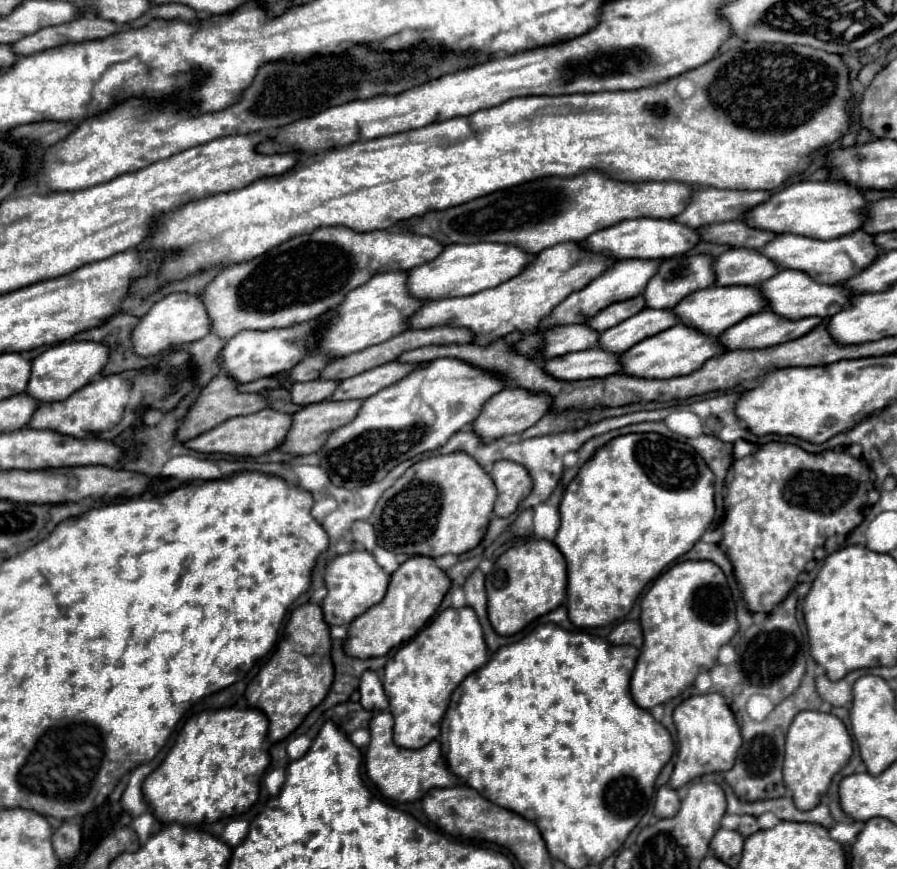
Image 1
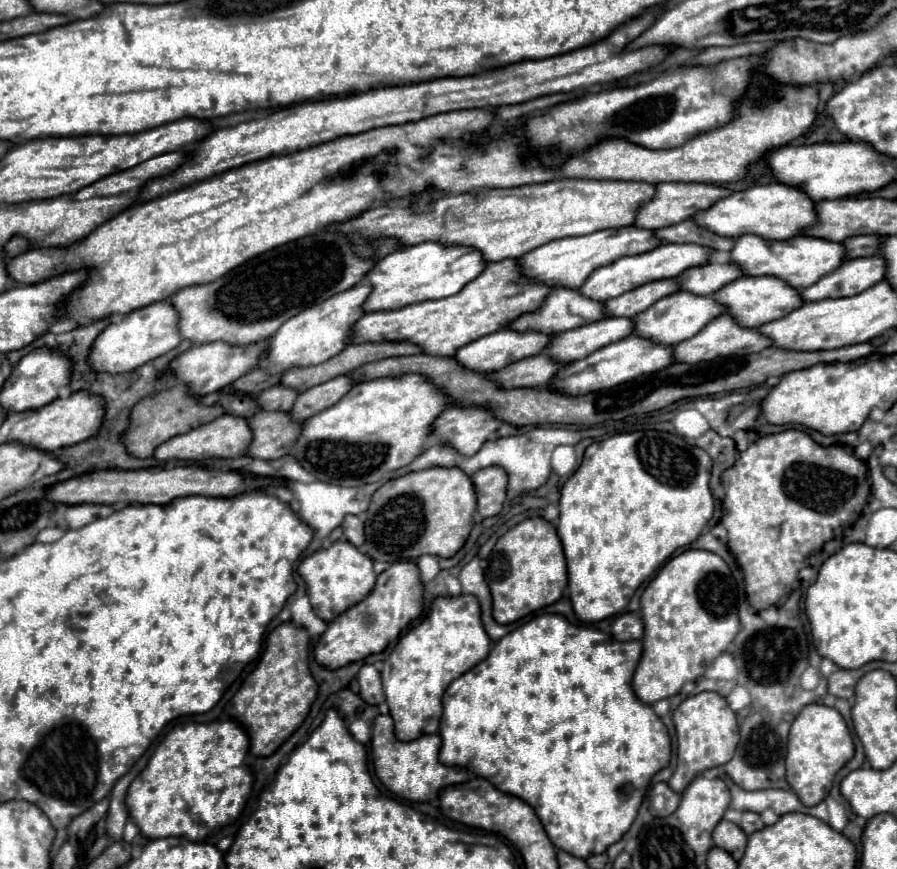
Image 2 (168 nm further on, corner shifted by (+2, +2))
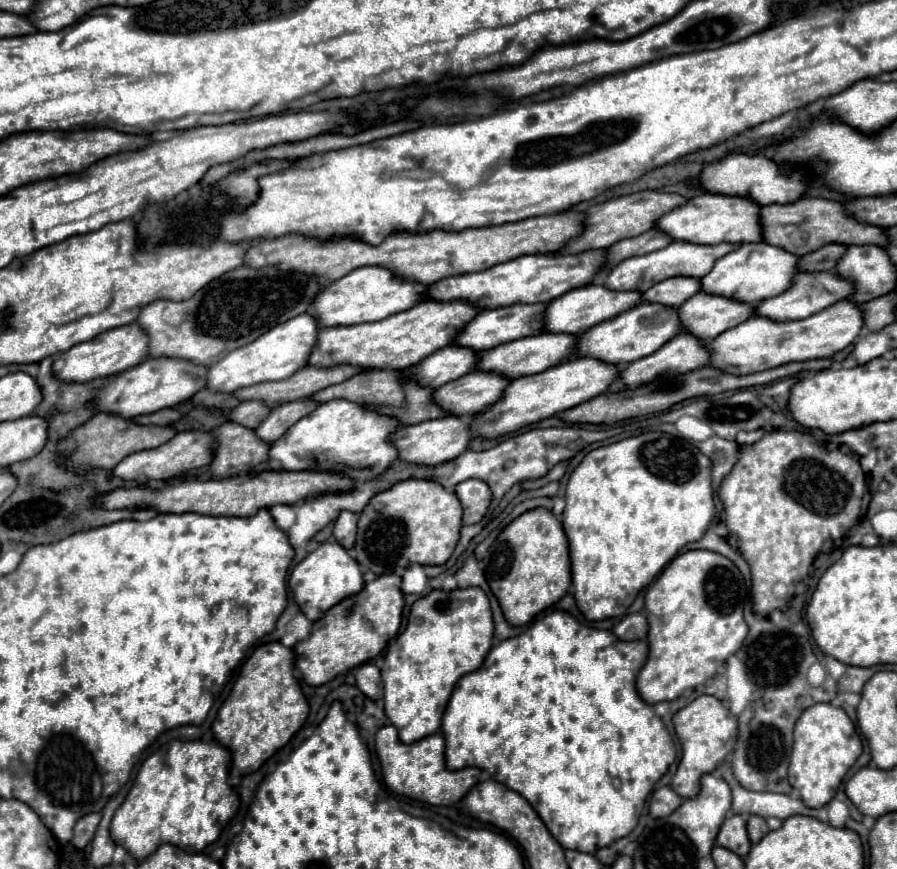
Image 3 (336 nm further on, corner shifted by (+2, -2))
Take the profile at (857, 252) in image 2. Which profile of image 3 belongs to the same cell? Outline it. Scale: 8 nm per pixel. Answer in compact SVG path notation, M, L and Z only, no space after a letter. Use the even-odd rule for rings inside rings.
M828 244L822 246L820 250L806 254L800 258L800 270L806 272L824 272L824 270L834 270L844 256L846 246L844 244Z

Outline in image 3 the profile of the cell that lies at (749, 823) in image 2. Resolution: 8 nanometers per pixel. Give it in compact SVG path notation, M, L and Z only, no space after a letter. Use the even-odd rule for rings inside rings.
M748 816L748 836L752 840L752 844L756 844L760 838L764 838L764 834L768 834L768 826L766 820L760 816Z

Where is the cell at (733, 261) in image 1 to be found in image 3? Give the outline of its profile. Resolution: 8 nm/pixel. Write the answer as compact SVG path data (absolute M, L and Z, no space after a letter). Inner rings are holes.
M676 276L676 278L668 278L668 280L658 282L652 288L648 288L642 294L642 300L644 302L660 302L666 306L680 308L688 298L692 298L700 290L702 290L702 284L698 278Z

